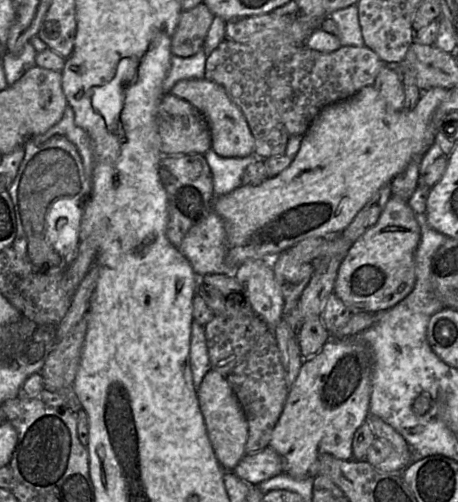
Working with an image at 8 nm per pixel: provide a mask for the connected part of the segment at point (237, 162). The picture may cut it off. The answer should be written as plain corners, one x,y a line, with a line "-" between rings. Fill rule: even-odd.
212,148
204,156
212,172
215,197
240,187
245,169
258,160
255,152
246,157
222,157

